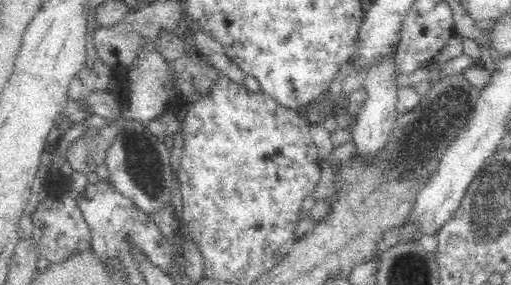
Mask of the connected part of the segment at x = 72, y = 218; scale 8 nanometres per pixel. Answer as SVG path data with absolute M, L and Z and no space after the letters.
M50 167L45 182L45 193L43 200L35 204L35 210L30 215L33 223L33 235L30 238L36 246L38 258L45 258L47 262L64 261L75 251L89 247L92 242L92 230L84 218L84 211L79 207L80 201L88 188L88 180L83 174L71 172L69 176L61 173L54 174Z

